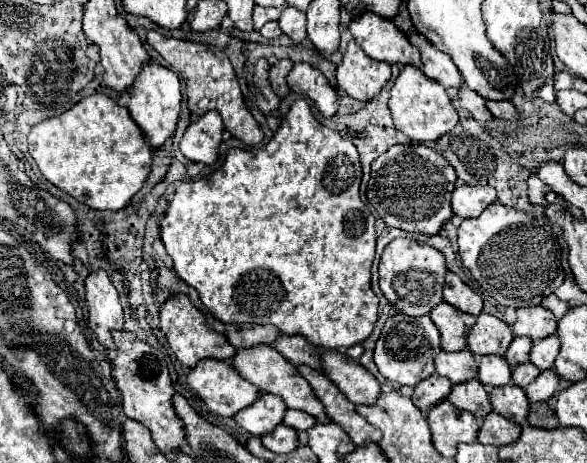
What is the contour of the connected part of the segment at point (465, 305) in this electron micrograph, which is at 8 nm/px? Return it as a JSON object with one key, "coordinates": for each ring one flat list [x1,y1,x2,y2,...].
{"coordinates":[[446,271,446,285,444,285,444,301,454,305,464,313,478,315,482,311,482,299,476,291,472,291,456,273]]}

